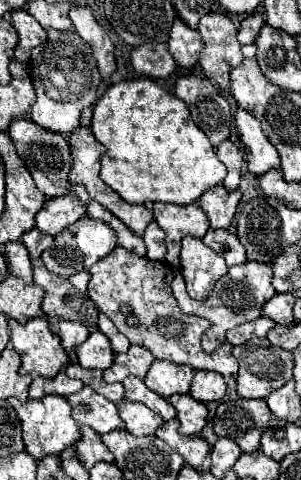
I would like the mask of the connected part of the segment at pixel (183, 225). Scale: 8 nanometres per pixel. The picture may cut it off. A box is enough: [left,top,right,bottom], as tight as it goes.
[153,202,209,270]

